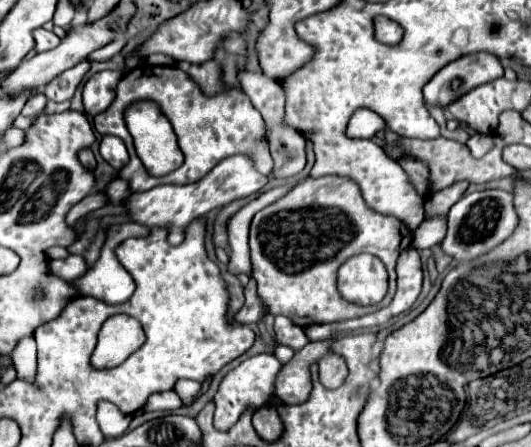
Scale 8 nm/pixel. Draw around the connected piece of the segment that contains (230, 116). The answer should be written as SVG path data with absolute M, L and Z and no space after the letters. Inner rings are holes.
M139 65L131 71L127 71L125 77L121 79L119 87L117 87L115 101L103 113L97 115L97 127L95 129L101 135L115 135L115 137L121 137L125 141L130 159L129 163L117 175L129 183L133 193L147 191L147 189L163 185L163 183L185 185L191 181L199 181L203 175L207 175L207 171L211 171L211 167L215 167L215 163L219 163L221 159L227 159L231 155L239 155L239 153L251 155L255 159L257 169L263 175L269 175L274 165L265 140L265 121L263 121L261 113L251 105L249 97L243 97L243 93L235 91L235 89L207 97L201 93L201 87L197 83L193 83L191 77L185 75L179 67ZM139 99L157 101L159 107L163 109L163 113L169 117L169 121L171 121L177 137L179 137L181 151L185 155L185 163L165 177L153 177L145 171L141 159L134 153L136 151L133 139L128 137L123 111L129 103L139 101Z

